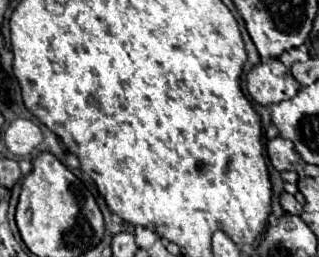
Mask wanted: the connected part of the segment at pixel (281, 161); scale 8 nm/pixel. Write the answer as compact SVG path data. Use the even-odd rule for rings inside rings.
M281 136L273 138L267 142L267 154L271 164L283 172L283 170L291 170L295 168L295 164L301 164L301 156L295 152L295 146L291 140L285 140Z

